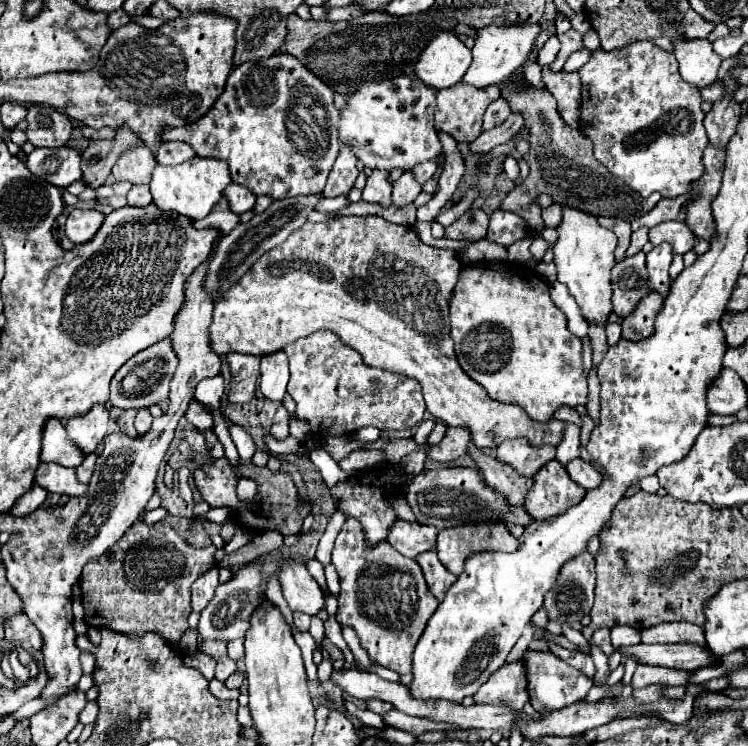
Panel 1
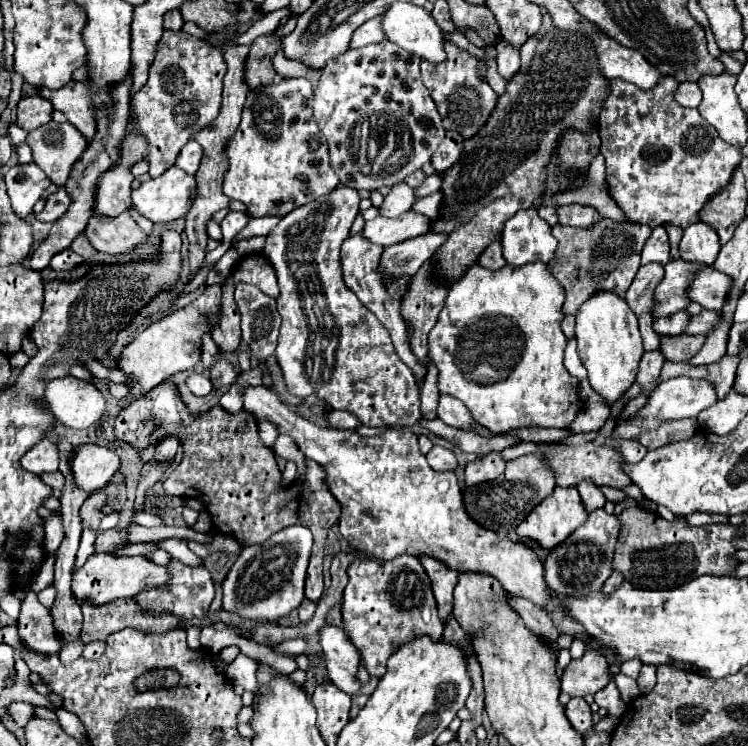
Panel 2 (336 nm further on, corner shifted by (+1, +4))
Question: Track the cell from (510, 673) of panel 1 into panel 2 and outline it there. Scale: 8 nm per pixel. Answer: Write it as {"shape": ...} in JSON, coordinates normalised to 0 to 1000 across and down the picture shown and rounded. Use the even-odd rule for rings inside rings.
{"shape":[[[783,871],[775,885],[765,885],[751,903],[751,928],[762,933],[783,933],[802,928],[816,914],[813,887],[794,871]]]}

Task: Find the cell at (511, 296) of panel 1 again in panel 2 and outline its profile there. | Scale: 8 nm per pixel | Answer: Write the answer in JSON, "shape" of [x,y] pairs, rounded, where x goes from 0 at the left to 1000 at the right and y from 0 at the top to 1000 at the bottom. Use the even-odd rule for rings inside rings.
{"shape":[[[709,351],[693,359],[684,357],[674,357],[668,362],[652,362],[644,359],[639,354],[634,354],[615,378],[602,383],[602,394],[596,399],[596,410],[588,418],[588,426],[580,437],[580,442],[575,445],[575,483],[578,488],[586,493],[586,523],[588,528],[602,528],[607,534],[612,534],[615,539],[620,539],[620,544],[626,547],[626,552],[631,555],[634,566],[652,574],[660,582],[671,582],[679,576],[690,576],[690,574],[709,574],[709,571],[722,571],[722,574],[757,574],[762,571],[762,566],[770,560],[773,550],[775,550],[775,536],[770,531],[770,517],[773,509],[762,507],[759,496],[751,488],[754,480],[754,466],[757,466],[757,450],[751,448],[749,432],[751,432],[751,383],[746,383],[746,378],[741,378],[741,373],[735,373],[735,362],[727,351]]]}

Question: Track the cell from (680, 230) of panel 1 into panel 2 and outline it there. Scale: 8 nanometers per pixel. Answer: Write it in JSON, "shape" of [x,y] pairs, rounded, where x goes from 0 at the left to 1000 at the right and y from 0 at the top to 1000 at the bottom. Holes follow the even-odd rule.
{"shape":[[[930,298],[914,308],[914,319],[909,324],[912,349],[928,354],[955,354],[960,338],[963,338],[963,322],[952,303]]]}

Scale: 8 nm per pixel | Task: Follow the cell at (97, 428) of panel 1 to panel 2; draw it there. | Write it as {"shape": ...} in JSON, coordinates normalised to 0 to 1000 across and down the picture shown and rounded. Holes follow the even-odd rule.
{"shape":[[[83,504],[83,507],[72,507],[61,515],[59,523],[59,536],[67,542],[70,555],[83,563],[88,571],[94,574],[118,574],[126,571],[128,566],[134,566],[142,539],[136,534],[136,528],[115,509],[102,509],[96,504]]]}

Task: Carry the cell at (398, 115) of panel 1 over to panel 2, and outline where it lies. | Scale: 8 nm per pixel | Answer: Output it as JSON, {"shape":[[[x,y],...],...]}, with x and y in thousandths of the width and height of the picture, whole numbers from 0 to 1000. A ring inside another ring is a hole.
{"shape":[[[516,54],[489,64],[465,67],[463,72],[441,80],[436,94],[430,94],[428,107],[420,113],[417,147],[428,177],[439,188],[441,223],[460,249],[476,255],[505,255],[511,249],[537,244],[545,233],[575,217],[586,190],[594,185],[591,158],[575,131],[575,123],[564,113],[561,78],[543,67],[532,67],[532,62]],[[497,153],[508,153],[508,172],[513,172],[508,174],[508,217],[500,217],[495,204],[487,220],[481,217],[487,206],[473,206],[471,214],[468,190],[473,169]],[[513,161],[519,161],[519,174]]]}

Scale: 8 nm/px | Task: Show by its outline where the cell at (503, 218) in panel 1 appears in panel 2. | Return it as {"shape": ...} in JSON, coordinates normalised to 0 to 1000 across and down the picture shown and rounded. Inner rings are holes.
{"shape":[[[714,279],[693,282],[676,295],[668,324],[682,357],[698,357],[706,351],[733,354],[746,330],[735,300],[725,295]]]}

